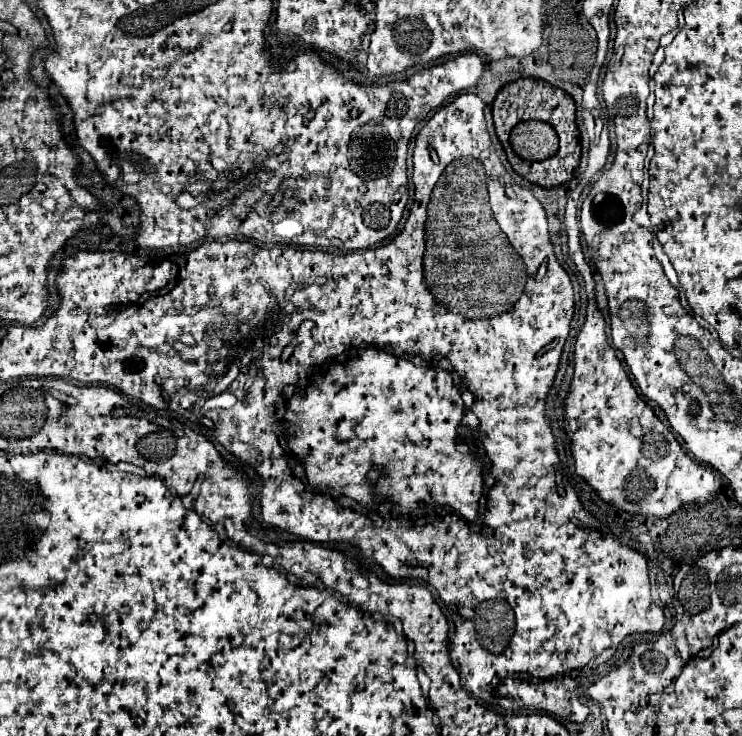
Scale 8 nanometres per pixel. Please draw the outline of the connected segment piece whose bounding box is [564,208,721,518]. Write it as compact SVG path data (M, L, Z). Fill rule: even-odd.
M575 208L575 220L577 220L577 222L565 222L565 218L567 218L567 216L564 214L564 224L566 226L567 234L569 234L569 256L571 256L571 260L575 262L577 270L582 277L584 277L584 288L588 298L585 324L583 324L583 330L581 330L577 336L577 342L575 342L575 376L573 376L571 392L569 392L567 400L565 400L565 416L567 416L567 418L575 418L575 420L579 420L579 424L581 424L581 428L579 428L575 434L571 434L571 448L573 448L573 458L575 458L575 470L577 470L577 474L583 476L583 478L599 492L599 496L601 496L603 500L611 502L617 510L623 510L623 512L639 512L639 514L647 514L647 516L659 516L659 518L665 518L665 516L673 514L675 510L679 510L679 508L681 508L683 504L687 504L687 502L707 502L707 500L711 500L711 498L717 496L717 492L721 490L721 480L717 478L717 474L715 474L713 470L703 468L699 462L691 460L691 458L685 454L685 450L683 450L681 444L677 442L675 434L673 434L669 428L665 428L665 424L655 416L653 408L651 408L643 398L639 398L637 390L633 388L629 376L625 374L625 370L623 370L623 366L621 366L621 360L617 358L615 350L609 346L607 334L605 334L605 320L603 320L603 316L601 316L601 312L599 312L594 295L595 281L593 279L593 274L591 274L591 269L585 261L583 250L581 250L581 242L579 242L581 230L579 230L578 209Z

